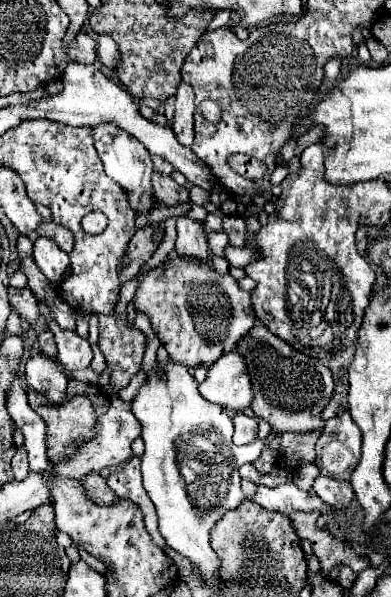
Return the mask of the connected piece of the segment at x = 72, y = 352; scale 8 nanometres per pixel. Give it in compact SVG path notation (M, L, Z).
M39 302L39 310L41 310L41 316L45 316L49 330L55 334L55 342L57 342L57 348L59 348L57 360L67 370L87 368L91 364L91 358L93 358L93 352L91 352L91 346L89 346L87 338L81 338L75 330L63 330L53 320L49 306L45 306L43 302Z

